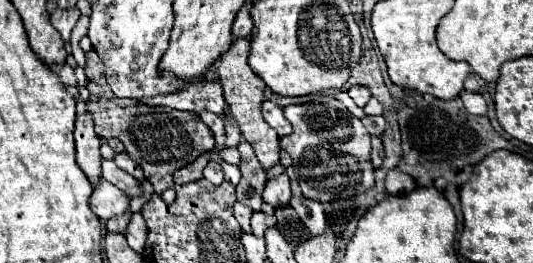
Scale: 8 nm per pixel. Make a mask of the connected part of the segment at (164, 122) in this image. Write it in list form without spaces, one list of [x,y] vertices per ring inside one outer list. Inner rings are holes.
[[[87,67],[87,109],[93,117],[95,131],[101,137],[115,137],[125,145],[129,157],[141,165],[145,179],[151,181],[155,193],[173,187],[173,171],[193,163],[199,155],[215,149],[213,131],[201,121],[197,113],[177,111],[171,107],[149,107],[131,99],[117,99],[107,81],[103,67]],[[131,127],[131,131],[129,131]]]

